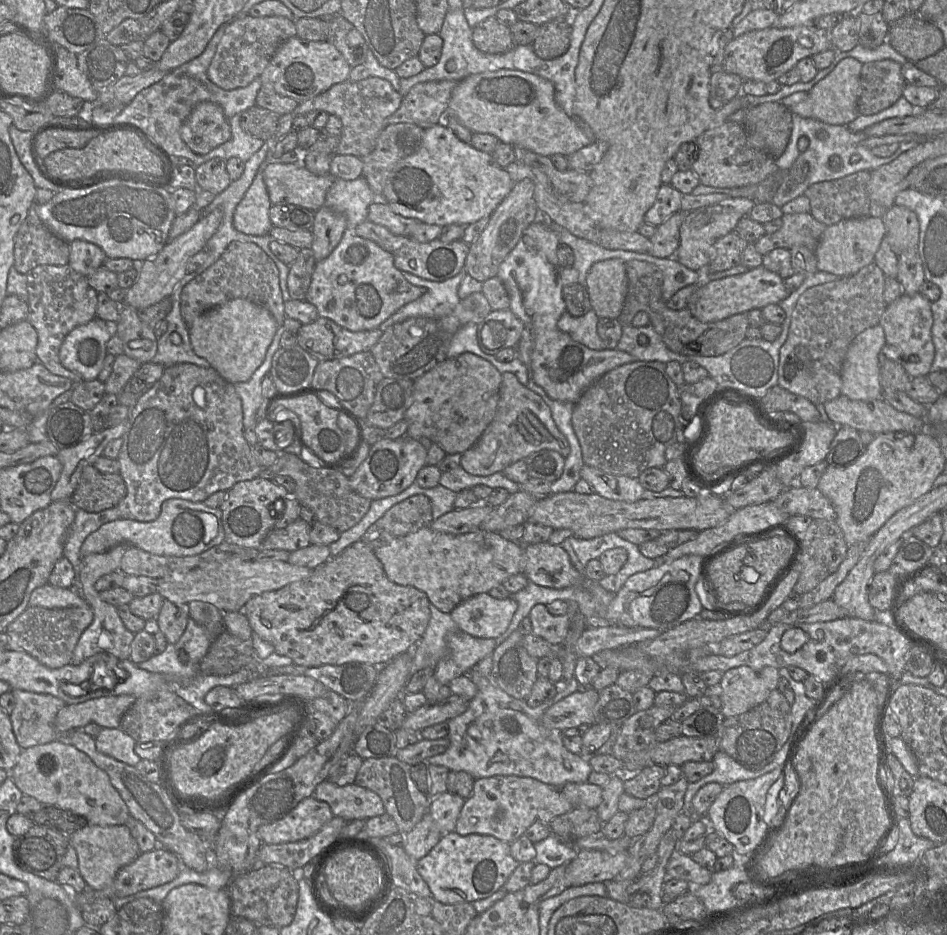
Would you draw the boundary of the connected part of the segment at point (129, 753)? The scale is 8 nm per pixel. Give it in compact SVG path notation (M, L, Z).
M102 728L94 738L100 752L130 766L135 766L140 757L134 752L135 740L118 728Z

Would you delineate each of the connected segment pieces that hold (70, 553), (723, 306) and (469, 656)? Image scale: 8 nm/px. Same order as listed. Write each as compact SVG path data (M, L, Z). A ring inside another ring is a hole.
M117 507L97 513L76 509L75 519L68 531L64 543L63 557L68 559L73 566L76 572L77 582L82 556L81 546L83 542L88 535L96 531L103 524L117 519L120 519L120 513L117 510Z
M764 266L750 269L747 272L727 276L723 279L702 281L690 296L687 307L698 320L716 322L753 309L762 309L769 304L778 304L789 296L784 279Z
M452 631L447 635L447 654L436 665L435 678L448 685L456 677L473 668L487 655L492 654L496 640L473 637L462 631Z

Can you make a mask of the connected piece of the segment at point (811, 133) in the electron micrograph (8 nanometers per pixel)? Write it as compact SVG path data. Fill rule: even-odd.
M792 113L792 131L789 143L783 154L775 158L775 161L778 168L783 171L789 170L794 163L795 165L808 165L808 173L806 178L799 183L788 181L788 177L785 177L773 196L771 203L781 208L789 201L801 196L814 183L840 179L863 170L872 171L892 162L902 153L918 145L917 141L902 143L892 155L879 157L861 145L861 142L866 138L868 136L863 131L852 131L846 125L831 125L820 120L804 118L796 113ZM801 137L809 139L809 146L804 152L801 152L798 148L798 140Z

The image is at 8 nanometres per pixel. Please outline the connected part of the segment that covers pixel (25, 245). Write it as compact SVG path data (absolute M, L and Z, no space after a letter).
M37 202L29 208L27 217L14 238L14 267L28 274L39 265L69 263L69 243L55 235L40 219Z

